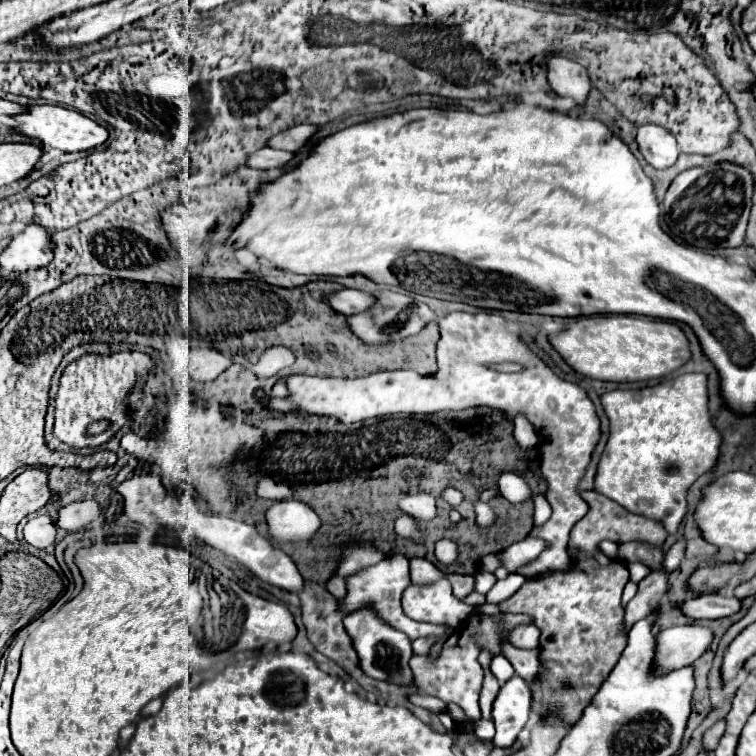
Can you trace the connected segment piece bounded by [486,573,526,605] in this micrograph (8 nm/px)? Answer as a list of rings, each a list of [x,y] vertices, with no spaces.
[[[510,573],[505,579],[498,580],[496,587],[492,587],[492,591],[486,595],[486,603],[502,603],[502,601],[508,599],[524,584],[526,579],[516,573]]]

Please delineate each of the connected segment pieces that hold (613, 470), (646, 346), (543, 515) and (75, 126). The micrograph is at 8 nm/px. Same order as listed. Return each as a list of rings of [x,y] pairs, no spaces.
[[[688,373],[666,379],[644,389],[616,389],[602,395],[604,411],[610,419],[610,439],[596,473],[596,491],[618,501],[628,511],[664,523],[668,533],[676,533],[686,513],[690,485],[708,473],[720,455],[722,433],[714,427],[708,411],[708,379],[704,373]]]
[[[594,315],[566,325],[564,333],[550,335],[550,343],[578,373],[602,381],[650,381],[674,373],[690,357],[684,331],[670,321],[640,315]]]
[[[537,494],[533,496],[534,501],[534,525],[544,524],[551,516],[552,509],[545,499],[544,495]]]
[[[28,105],[24,113],[12,115],[12,119],[16,121],[14,131],[20,135],[26,135],[30,139],[38,139],[40,143],[44,143],[44,147],[54,147],[60,151],[88,151],[94,149],[98,145],[102,145],[108,139],[108,131],[98,125],[96,121],[88,119],[86,115],[74,111],[74,109],[66,109],[60,105]]]

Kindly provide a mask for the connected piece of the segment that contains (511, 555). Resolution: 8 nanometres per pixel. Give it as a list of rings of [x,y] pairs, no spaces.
[[[526,537],[526,539],[510,545],[510,547],[502,553],[504,567],[506,567],[508,571],[516,571],[518,567],[534,561],[546,547],[548,547],[548,541],[538,539],[538,537]]]

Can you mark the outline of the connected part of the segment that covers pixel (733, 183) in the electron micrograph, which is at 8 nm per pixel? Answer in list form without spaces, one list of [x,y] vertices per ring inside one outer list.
[[[718,163],[708,167],[692,167],[680,173],[664,199],[664,219],[670,231],[684,243],[698,249],[740,247],[752,207],[754,181],[750,171],[734,163]]]

